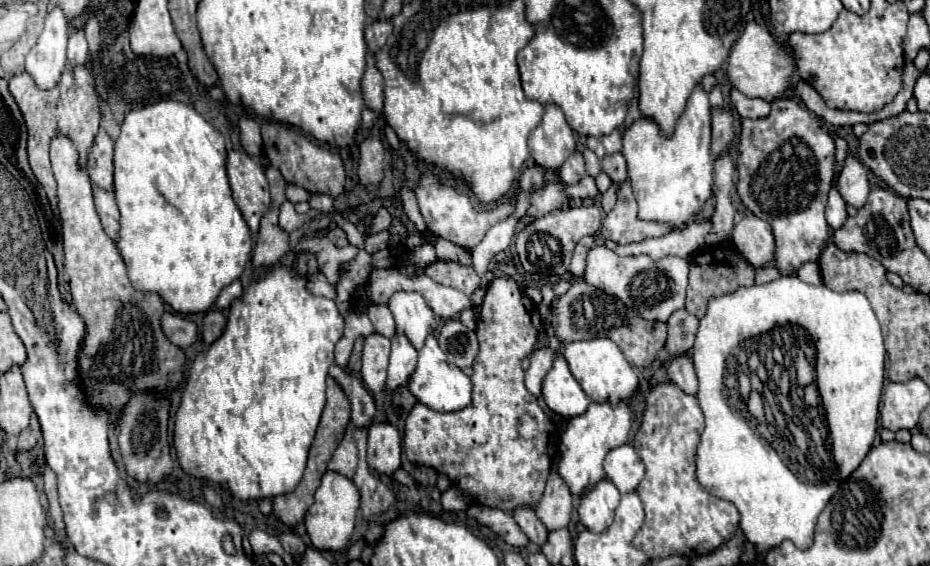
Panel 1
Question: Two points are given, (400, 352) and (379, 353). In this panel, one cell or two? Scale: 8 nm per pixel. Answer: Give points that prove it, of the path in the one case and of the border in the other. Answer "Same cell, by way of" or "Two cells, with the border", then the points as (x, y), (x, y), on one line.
Two cells, with the border (385, 391), (388, 361), (390, 358), (392, 341)

